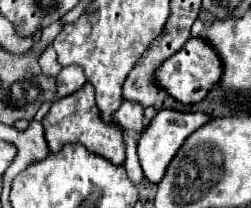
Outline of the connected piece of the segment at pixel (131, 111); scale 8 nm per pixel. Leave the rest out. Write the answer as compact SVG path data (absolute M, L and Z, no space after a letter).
M122 102L116 114L116 120L124 130L134 130L140 134L144 130L144 108L134 106L132 102Z

